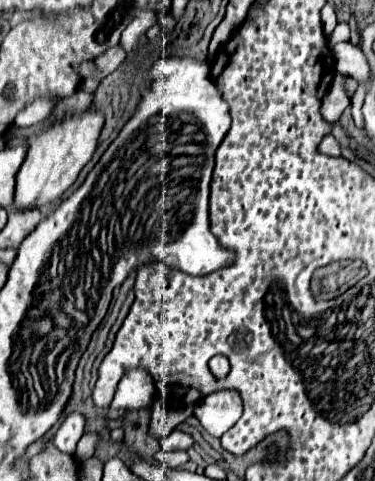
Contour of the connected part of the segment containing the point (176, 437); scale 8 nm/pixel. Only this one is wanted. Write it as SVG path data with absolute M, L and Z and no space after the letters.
M173 431L169 437L161 441L161 447L165 451L177 451L177 449L189 449L193 447L193 437L183 433L183 431Z

